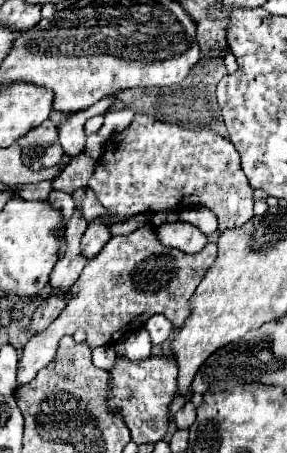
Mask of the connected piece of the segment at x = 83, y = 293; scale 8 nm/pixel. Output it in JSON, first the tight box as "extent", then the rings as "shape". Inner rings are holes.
{"extent":[17,227,215,387],"shape":[[[139,227],[129,235],[111,237],[99,255],[89,259],[85,265],[81,277],[73,285],[65,311],[61,311],[61,315],[45,331],[33,335],[25,345],[23,359],[19,359],[17,367],[17,387],[27,385],[37,371],[47,367],[49,361],[53,361],[59,339],[73,335],[77,329],[87,333],[87,343],[95,349],[117,343],[121,337],[141,329],[147,319],[157,313],[165,315],[173,327],[181,327],[191,315],[189,299],[215,259],[215,243],[207,243],[201,253],[187,255],[183,251],[161,247],[153,227]]]}

